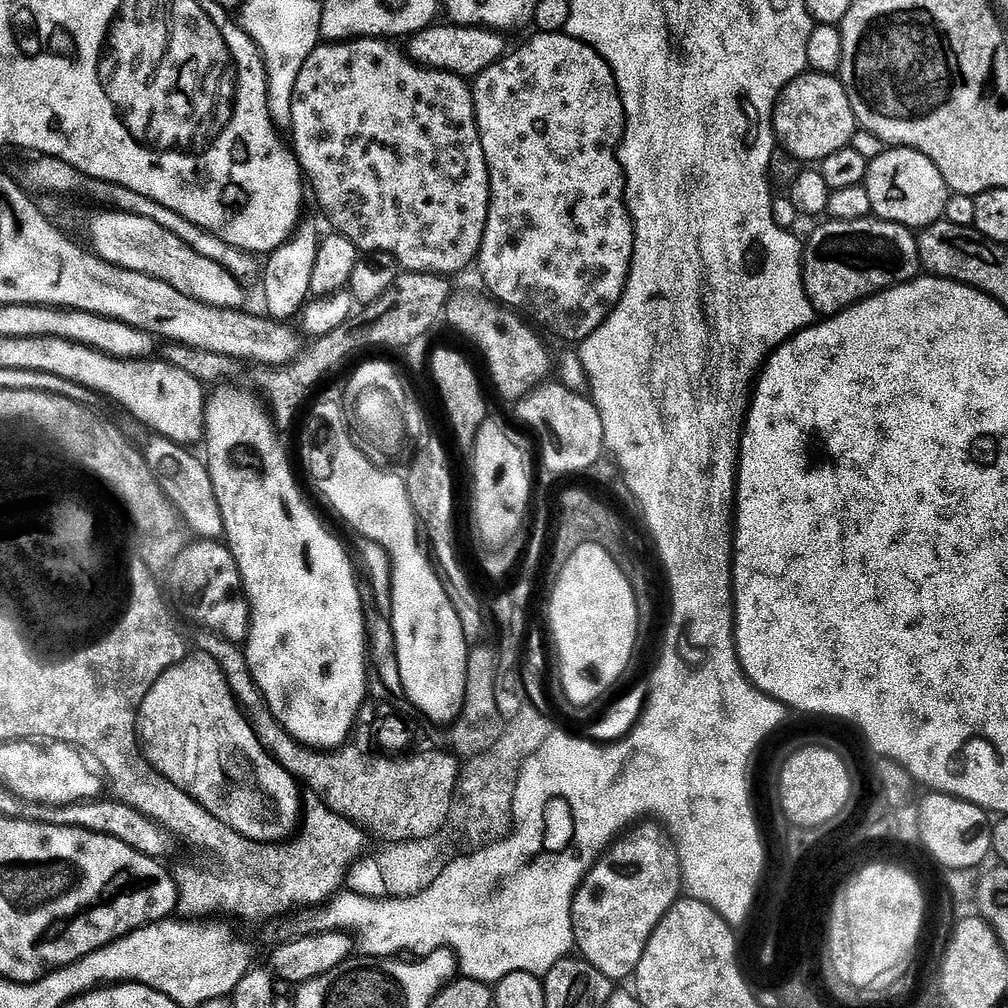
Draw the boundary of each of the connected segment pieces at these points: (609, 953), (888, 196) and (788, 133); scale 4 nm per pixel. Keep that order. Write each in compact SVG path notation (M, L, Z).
M650 822L641 823L636 826L641 828L633 827L627 834L621 835L603 857L596 861L588 877L580 883L572 903L572 929L579 955L614 982L620 982L627 976L628 979L635 977L638 962L642 962L642 954L654 930L677 900L681 899L685 887L682 856L677 845L668 841L669 833L659 823L646 823Z
M889 147L868 165L868 176L863 186L870 194L870 206L881 220L889 220L913 230L929 228L943 217L950 195L948 184L938 166L913 148Z
M811 70L791 80L780 93L774 123L783 151L785 148L790 155L813 162L830 158L830 154L849 147L858 131L856 115L850 106L844 83L835 75L823 76L821 72Z

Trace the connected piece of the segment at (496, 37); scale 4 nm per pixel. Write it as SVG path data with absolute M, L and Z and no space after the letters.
M440 22L424 28L407 41L407 53L416 62L439 72L452 72L456 76L475 78L486 71L491 64L504 59L510 45L503 40L499 31L490 28L469 28L451 22Z

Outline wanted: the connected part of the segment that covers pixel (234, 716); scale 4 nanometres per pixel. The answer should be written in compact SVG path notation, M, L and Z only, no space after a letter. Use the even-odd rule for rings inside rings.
M196 654L191 655L187 660L185 660L181 664L176 664L175 667L171 668L166 672L166 674L162 674L162 678L158 678L158 682L154 682L154 686L150 686L150 694L146 694L146 698L142 706L140 707L140 718L138 720L137 731L140 734L140 743L142 745L142 751L144 753L144 757L148 759L149 765L154 769L157 768L157 773L160 776L166 776L170 779L170 781L180 790L184 790L190 796L194 795L194 790L196 790L196 784L194 784L194 780L198 780L198 764L196 764L196 758L200 758L200 730L208 730L208 734L212 736L212 732L218 732L220 734L220 746L218 746L218 756L220 756L220 760L222 760L222 776L220 776L220 780L216 780L218 782L219 793L223 793L226 795L231 794L234 790L233 780L233 772L241 772L242 775L248 776L244 777L251 781L254 785L259 784L272 784L273 782L279 781L281 777L285 775L284 767L282 767L278 761L271 756L268 751L262 746L262 742L258 742L258 738L254 734L254 730L248 725L248 718L245 712L245 709L240 709L238 705L236 705L236 696L232 693L232 688L228 685L228 680L224 677L224 672L220 669L220 664L215 660L212 656L196 656Z

